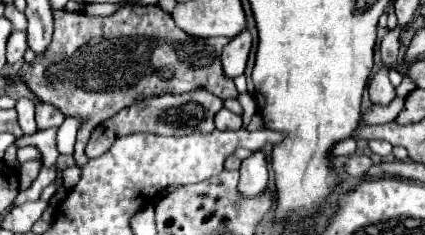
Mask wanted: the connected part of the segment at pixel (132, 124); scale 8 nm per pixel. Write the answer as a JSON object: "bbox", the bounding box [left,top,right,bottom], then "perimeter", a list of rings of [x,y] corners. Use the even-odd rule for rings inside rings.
{"bbox":[86,88,222,158],"perimeter":[[[202,88],[188,92],[188,94],[180,94],[180,96],[166,94],[166,96],[148,98],[146,102],[136,102],[134,106],[128,106],[126,110],[118,112],[114,118],[102,122],[102,126],[98,126],[98,130],[94,130],[94,134],[90,136],[88,146],[86,146],[86,156],[96,158],[114,144],[114,136],[120,138],[120,136],[128,136],[134,132],[150,132],[150,134],[162,134],[162,136],[212,132],[214,116],[220,108],[222,108],[222,98],[210,94],[208,90],[202,90]]]}

